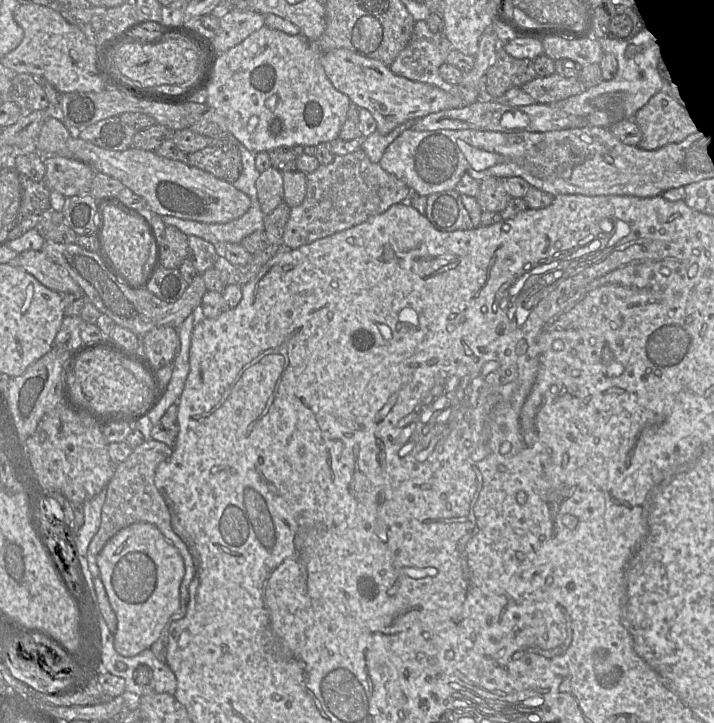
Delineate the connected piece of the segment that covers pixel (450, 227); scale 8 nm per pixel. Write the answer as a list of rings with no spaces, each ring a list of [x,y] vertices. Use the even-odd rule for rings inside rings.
[[[456,191],[436,192],[427,196],[426,217],[441,231],[471,230],[470,216]]]

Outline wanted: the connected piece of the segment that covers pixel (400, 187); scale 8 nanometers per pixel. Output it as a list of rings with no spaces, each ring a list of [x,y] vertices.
[[[359,148],[358,150],[347,155],[341,155],[341,156],[335,155],[332,163],[328,165],[320,165],[313,173],[307,174],[306,195],[303,202],[299,206],[291,208],[290,217],[287,221],[283,233],[283,243],[284,243],[283,249],[296,249],[301,246],[310,244],[321,238],[331,236],[337,232],[341,232],[358,224],[361,224],[367,221],[369,218],[385,212],[395,204],[407,202],[411,195],[412,195],[412,190],[408,187],[408,185],[405,182],[394,176],[393,174],[385,171],[380,166],[379,163],[372,162],[362,148]]]

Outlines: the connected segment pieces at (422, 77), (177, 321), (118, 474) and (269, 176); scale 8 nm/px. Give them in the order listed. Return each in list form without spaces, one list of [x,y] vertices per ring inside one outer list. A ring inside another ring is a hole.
[[[419,20],[408,45],[399,53],[390,70],[412,81],[433,85],[449,93],[458,93],[458,85],[446,82],[440,75],[440,67],[452,45],[444,33],[432,32],[426,21]]]
[[[45,240],[41,251],[53,262],[63,266],[84,291],[87,300],[100,312],[109,316],[116,325],[125,327],[142,337],[150,330],[161,326],[178,328],[193,310],[200,306],[207,291],[202,273],[188,284],[183,295],[175,302],[168,303],[147,288],[130,289],[119,281],[104,265],[97,252],[91,252],[76,243],[57,243]]]
[[[150,438],[145,440],[136,448],[133,448],[132,453],[125,461],[115,464],[114,475],[106,486],[106,498],[102,506],[100,527],[95,536],[92,538],[87,551],[88,567],[92,575],[92,581],[101,614],[110,632],[114,634],[117,628],[117,617],[110,605],[104,584],[101,579],[101,573],[97,565],[97,556],[107,541],[118,531],[133,523],[148,522],[154,524],[178,549],[185,565],[185,574],[180,584],[180,608],[170,617],[159,638],[150,647],[158,660],[163,663],[166,663],[167,658],[170,626],[173,622],[185,616],[189,601],[189,586],[195,576],[193,557],[185,542],[174,532],[171,526],[171,515],[169,508],[154,483],[157,466],[161,462],[167,460],[171,456],[172,452],[173,449],[165,443]]]
[[[269,167],[256,180],[256,189],[261,210],[266,216],[284,200],[283,173]]]

